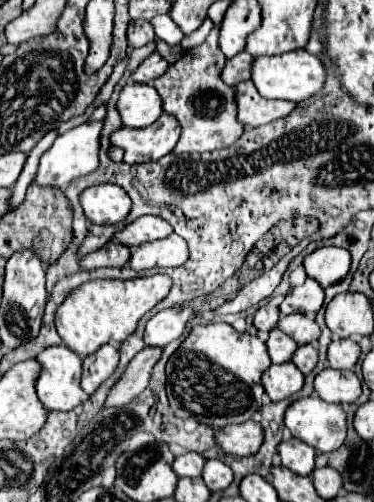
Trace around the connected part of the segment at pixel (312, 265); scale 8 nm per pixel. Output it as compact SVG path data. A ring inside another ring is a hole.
M317 248L303 260L309 278L317 280L323 288L343 280L351 266L351 256L345 248Z

